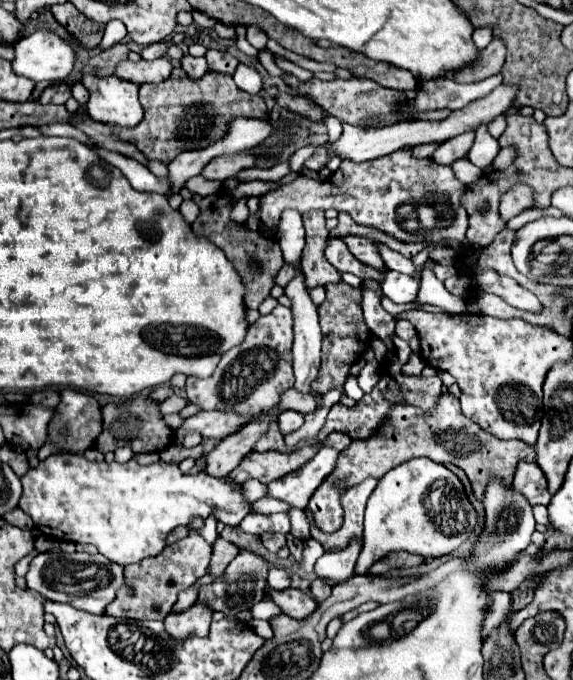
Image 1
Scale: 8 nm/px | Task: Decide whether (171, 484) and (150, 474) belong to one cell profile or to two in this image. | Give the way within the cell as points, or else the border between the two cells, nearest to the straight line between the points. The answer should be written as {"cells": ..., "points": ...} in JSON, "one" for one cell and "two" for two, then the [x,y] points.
{"cells":"one","points":[[161,483]]}

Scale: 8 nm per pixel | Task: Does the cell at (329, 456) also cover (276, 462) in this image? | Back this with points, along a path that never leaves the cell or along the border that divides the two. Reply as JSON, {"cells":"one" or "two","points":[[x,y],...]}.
{"cells":"two","points":[[266,484],[301,469],[305,463],[308,463],[318,453],[319,445]]}

